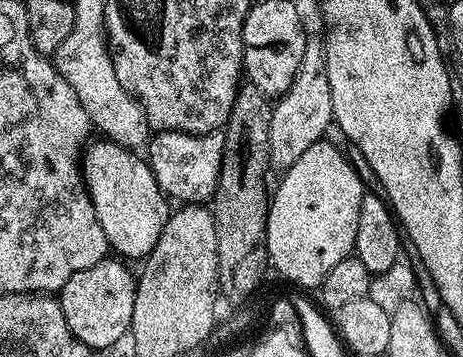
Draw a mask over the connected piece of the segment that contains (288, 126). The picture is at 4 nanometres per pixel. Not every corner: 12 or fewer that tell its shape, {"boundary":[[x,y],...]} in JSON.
{"boundary":[[307,42],[270,122],[270,167],[287,171],[334,123],[326,53]]}

